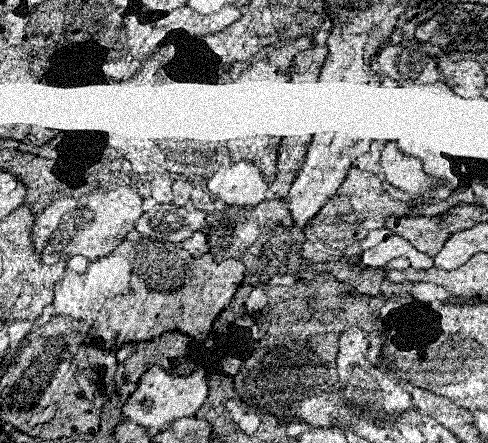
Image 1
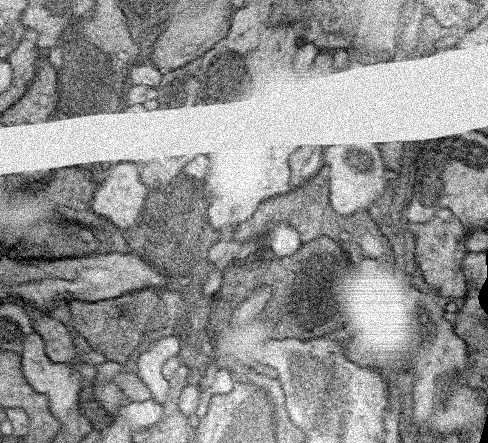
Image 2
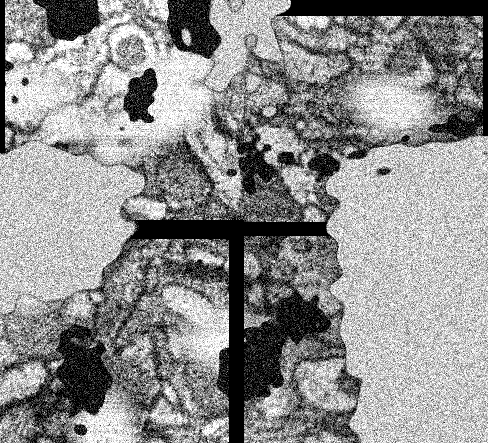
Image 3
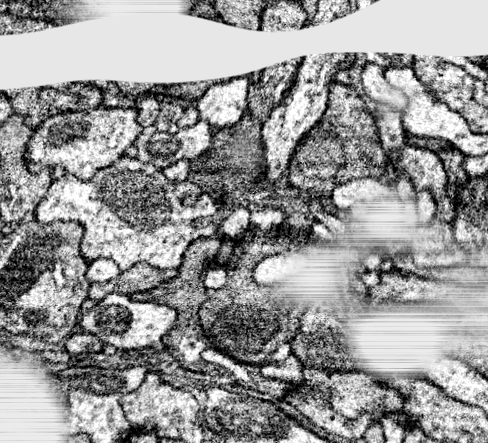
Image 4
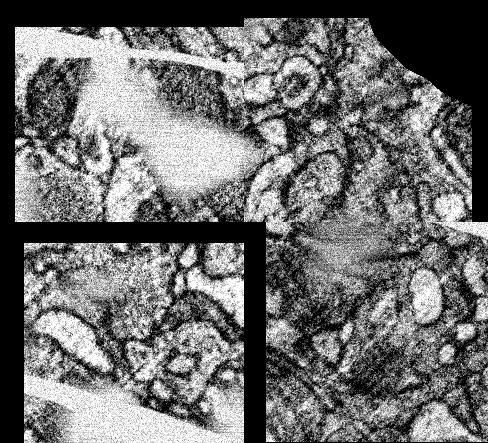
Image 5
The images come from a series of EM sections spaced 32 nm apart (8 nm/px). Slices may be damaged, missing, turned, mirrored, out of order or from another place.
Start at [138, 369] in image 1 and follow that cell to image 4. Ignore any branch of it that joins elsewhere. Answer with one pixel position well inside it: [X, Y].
[141, 278]

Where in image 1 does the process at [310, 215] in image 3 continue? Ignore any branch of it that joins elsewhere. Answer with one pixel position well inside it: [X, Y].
[197, 246]

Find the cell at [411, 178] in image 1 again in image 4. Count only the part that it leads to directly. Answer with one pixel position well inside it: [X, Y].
[378, 90]

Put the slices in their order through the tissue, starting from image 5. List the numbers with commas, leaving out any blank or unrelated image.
5, 3, 4, 2, 1

